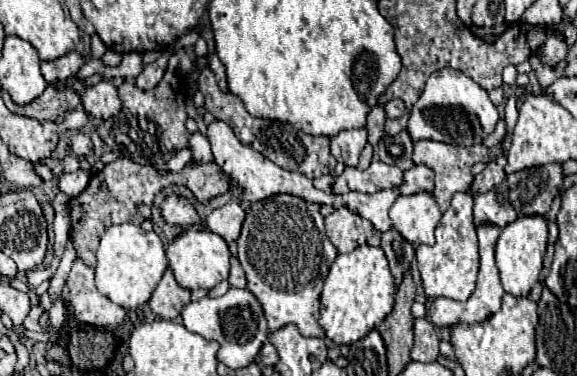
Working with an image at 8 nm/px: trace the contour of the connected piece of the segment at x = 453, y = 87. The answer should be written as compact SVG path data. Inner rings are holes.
M443 68L427 78L425 90L411 108L407 132L413 142L419 140L439 140L455 146L471 146L483 142L497 126L499 112L491 104L487 92L467 78L463 72L453 68Z

